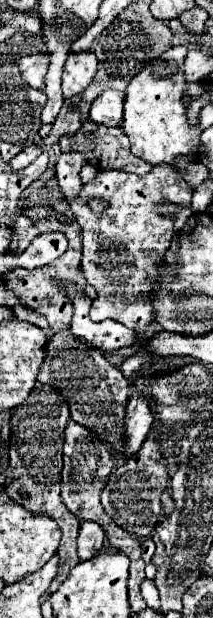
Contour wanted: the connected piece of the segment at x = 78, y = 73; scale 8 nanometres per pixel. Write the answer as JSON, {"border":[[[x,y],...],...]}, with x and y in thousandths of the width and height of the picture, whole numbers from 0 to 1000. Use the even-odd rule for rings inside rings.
{"border":[[[338,84],[310,94],[300,120],[291,120],[291,149],[300,159],[338,159],[432,133],[460,113],[460,97],[432,84]]]}

